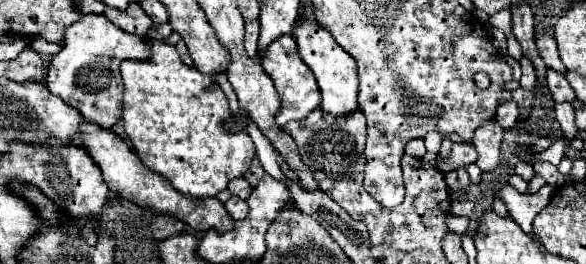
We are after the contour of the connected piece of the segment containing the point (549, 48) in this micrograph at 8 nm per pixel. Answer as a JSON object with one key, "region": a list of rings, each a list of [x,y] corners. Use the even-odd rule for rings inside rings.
{"region":[[[538,35],[536,37],[536,47],[538,47],[538,53],[544,59],[544,63],[546,63],[548,69],[554,69],[554,71],[566,75],[566,69],[564,69],[564,63],[560,61],[560,55],[558,55],[558,47],[556,47],[554,37]]]}

